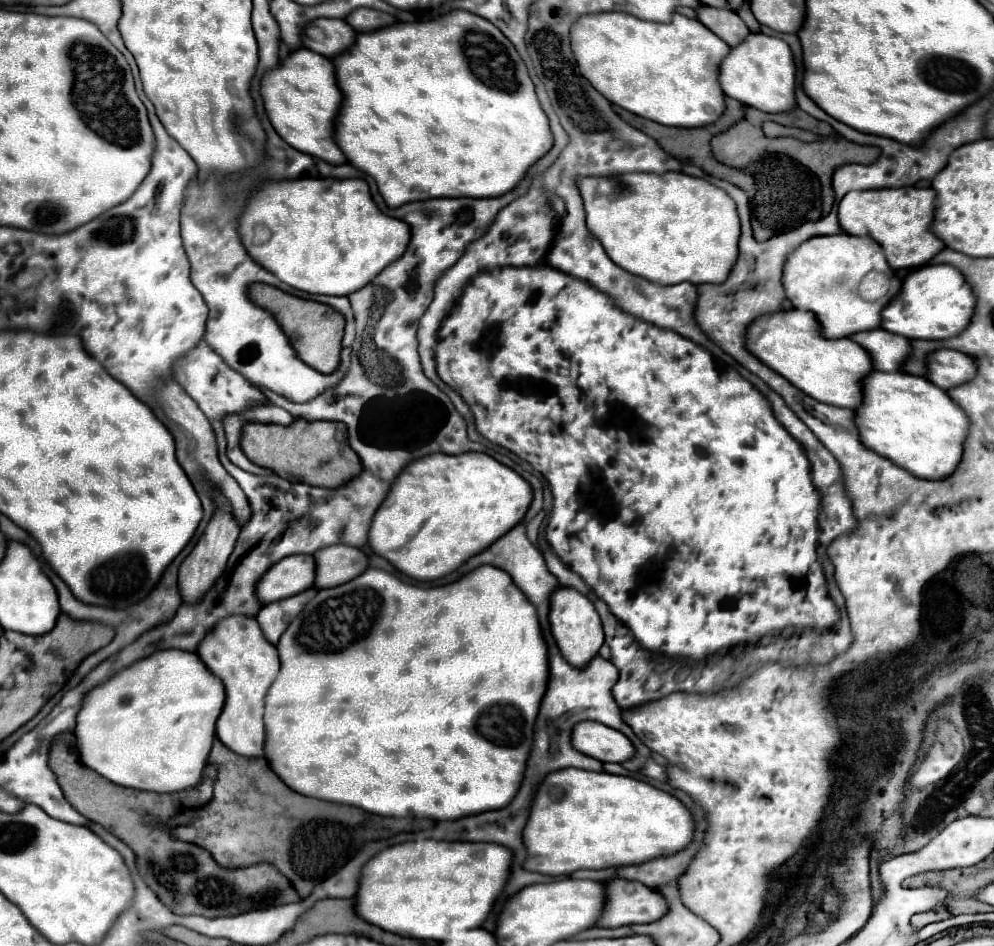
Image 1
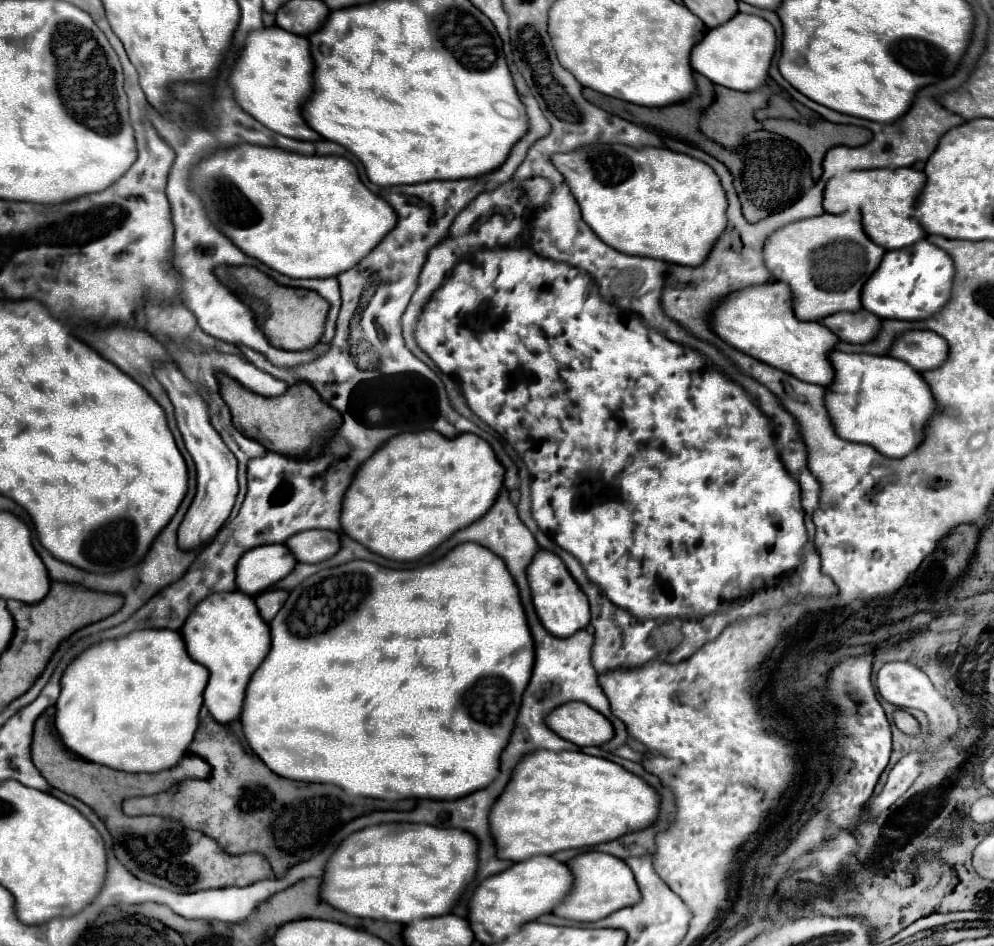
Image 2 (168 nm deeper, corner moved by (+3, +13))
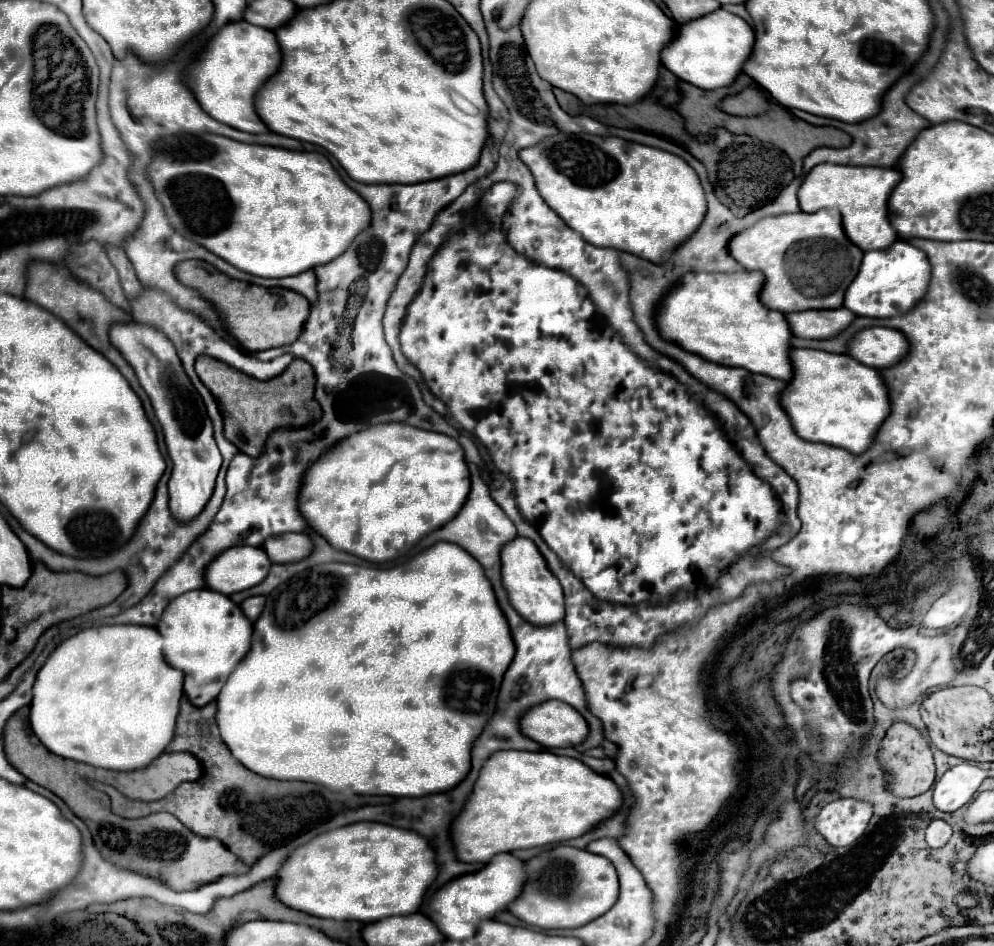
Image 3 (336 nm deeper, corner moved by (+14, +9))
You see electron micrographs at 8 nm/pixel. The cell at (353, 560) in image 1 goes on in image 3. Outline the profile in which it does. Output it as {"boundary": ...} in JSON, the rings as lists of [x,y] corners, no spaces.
{"boundary":[[[281,534],[265,540],[263,550],[275,564],[297,562],[313,552],[313,540],[307,534]]]}

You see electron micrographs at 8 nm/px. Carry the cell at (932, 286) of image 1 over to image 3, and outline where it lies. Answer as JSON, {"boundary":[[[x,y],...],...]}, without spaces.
{"boundary":[[[897,240],[885,250],[865,252],[859,274],[845,292],[845,304],[857,316],[893,318],[909,312],[929,288],[929,260],[925,252],[905,240]]]}

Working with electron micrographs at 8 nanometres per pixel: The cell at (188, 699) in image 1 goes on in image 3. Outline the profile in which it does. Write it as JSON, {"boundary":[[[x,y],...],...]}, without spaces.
{"boundary":[[[117,624],[117,626],[101,626],[101,628],[89,628],[83,630],[71,638],[67,638],[63,644],[55,648],[55,652],[49,656],[45,666],[39,670],[35,686],[33,686],[33,702],[31,702],[31,728],[35,736],[57,756],[71,758],[77,762],[85,762],[97,768],[107,768],[107,770],[119,770],[119,772],[129,772],[133,768],[145,768],[149,760],[157,760],[161,752],[167,748],[167,744],[173,740],[175,734],[175,720],[179,714],[179,700],[183,696],[183,672],[177,668],[171,668],[165,658],[163,658],[163,640],[157,628],[149,626],[131,626],[131,624]]]}

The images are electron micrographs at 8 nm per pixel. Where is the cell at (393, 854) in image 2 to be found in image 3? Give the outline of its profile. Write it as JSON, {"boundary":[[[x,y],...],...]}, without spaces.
{"boundary":[[[357,822],[319,834],[305,846],[297,848],[277,874],[277,898],[285,906],[307,912],[311,916],[333,920],[357,920],[363,924],[371,924],[389,916],[415,914],[421,908],[427,890],[437,880],[437,874],[437,852],[433,844],[425,840],[425,836],[389,824]]]}

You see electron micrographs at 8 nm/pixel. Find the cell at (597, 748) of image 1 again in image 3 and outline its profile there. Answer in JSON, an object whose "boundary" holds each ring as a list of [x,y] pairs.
{"boundary":[[[551,700],[529,708],[521,716],[521,732],[543,748],[567,748],[581,744],[589,726],[573,706]]]}

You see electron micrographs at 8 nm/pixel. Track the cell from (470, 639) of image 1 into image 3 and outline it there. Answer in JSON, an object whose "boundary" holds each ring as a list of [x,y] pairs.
{"boundary":[[[437,542],[435,546],[419,552],[417,556],[413,556],[411,560],[407,560],[405,564],[393,566],[393,568],[363,568],[363,566],[355,566],[355,564],[321,564],[317,568],[305,570],[297,576],[293,576],[291,580],[287,580],[285,584],[277,586],[269,596],[267,596],[267,604],[263,614],[259,616],[259,620],[253,624],[253,644],[249,654],[241,660],[241,664],[231,672],[231,676],[227,678],[219,698],[217,698],[217,726],[221,732],[223,742],[229,746],[231,754],[249,770],[253,770],[255,774],[261,774],[265,778],[275,778],[275,780],[303,780],[303,782],[313,782],[313,784],[321,784],[333,792],[341,792],[351,796],[353,794],[361,794],[361,796],[411,796],[411,798],[419,798],[419,796],[429,796],[429,794],[439,794],[439,792],[449,792],[455,786],[461,784],[461,780],[469,774],[469,756],[471,756],[471,748],[473,748],[473,740],[477,740],[477,736],[481,736],[483,728],[489,722],[489,716],[495,712],[497,706],[497,692],[501,688],[501,680],[505,676],[505,668],[509,668],[511,660],[513,660],[513,652],[515,652],[515,644],[509,632],[509,624],[505,620],[505,614],[501,612],[497,598],[493,596],[493,586],[489,584],[489,580],[485,580],[485,572],[481,572],[481,564],[469,556],[469,552],[465,552],[461,546],[451,544],[451,542]]]}

